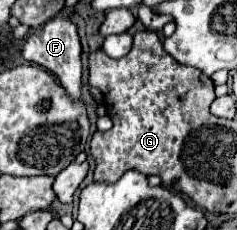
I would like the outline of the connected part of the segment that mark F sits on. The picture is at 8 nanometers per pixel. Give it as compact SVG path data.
M53 17L45 25L35 29L33 33L29 33L23 47L21 47L21 55L25 61L37 63L37 65L49 69L73 99L77 99L77 101L81 99L81 73L83 73L81 43L79 43L77 27L69 19Z

